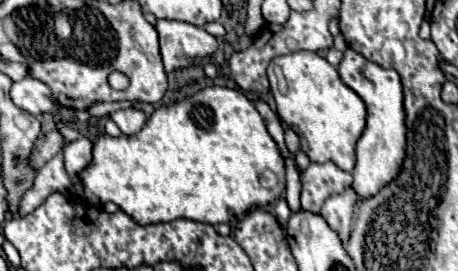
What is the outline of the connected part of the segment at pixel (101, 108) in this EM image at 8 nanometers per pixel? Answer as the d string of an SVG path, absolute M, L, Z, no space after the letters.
M124 101L124 103L96 103L88 109L88 113L96 119L102 119L102 117L108 117L108 113L118 111L118 109L126 109L126 107L132 107L132 103L130 101Z

